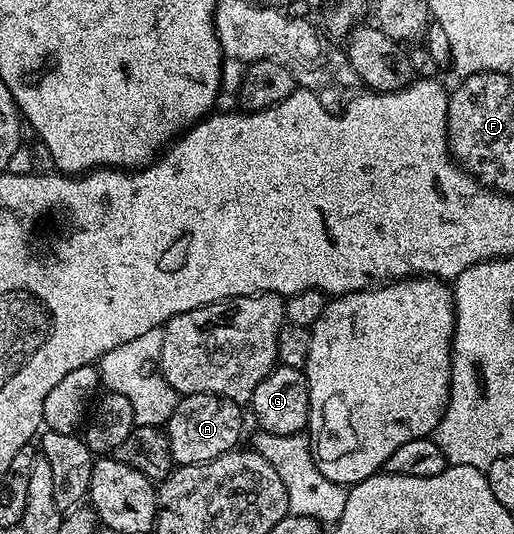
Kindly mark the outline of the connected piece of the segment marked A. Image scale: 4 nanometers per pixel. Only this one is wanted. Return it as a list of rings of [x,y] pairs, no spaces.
[[[189,393],[181,396],[166,422],[173,462],[176,465],[206,463],[237,448],[241,444],[240,432],[244,429],[244,417],[246,421],[245,410],[225,397],[209,393]]]

